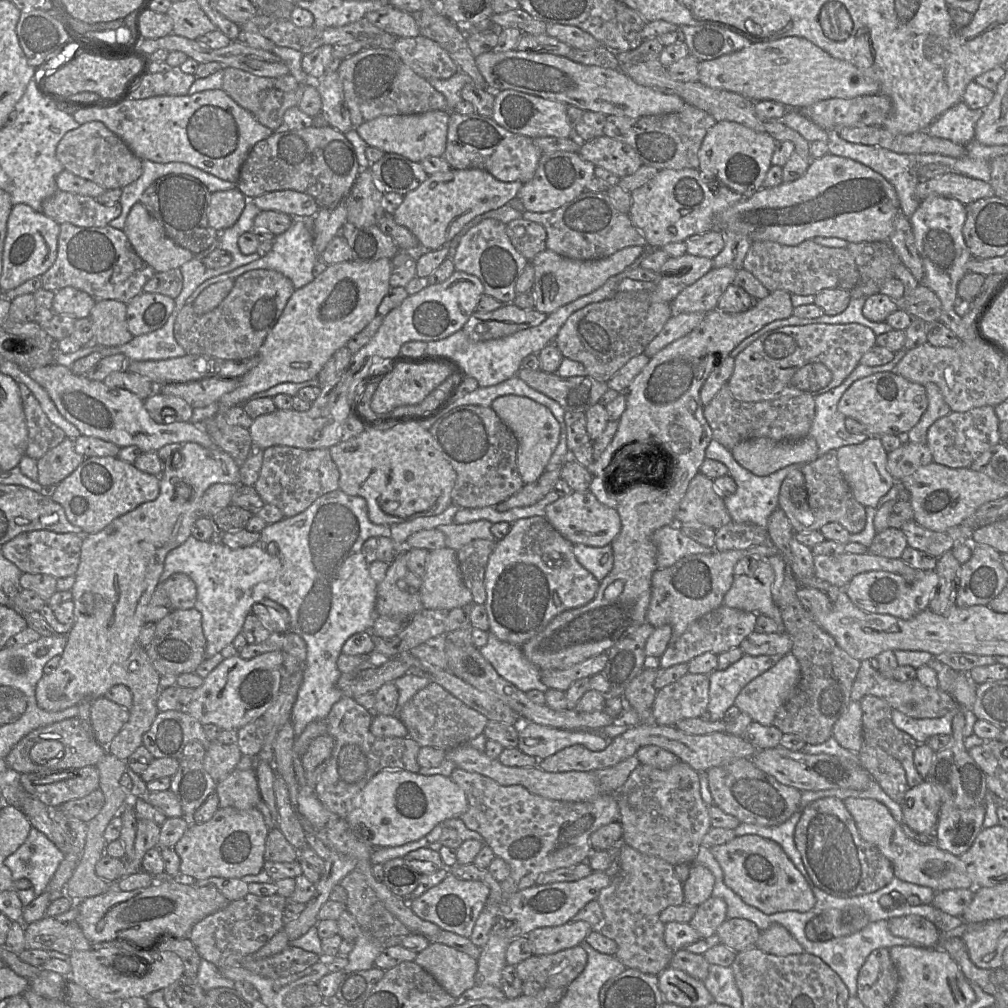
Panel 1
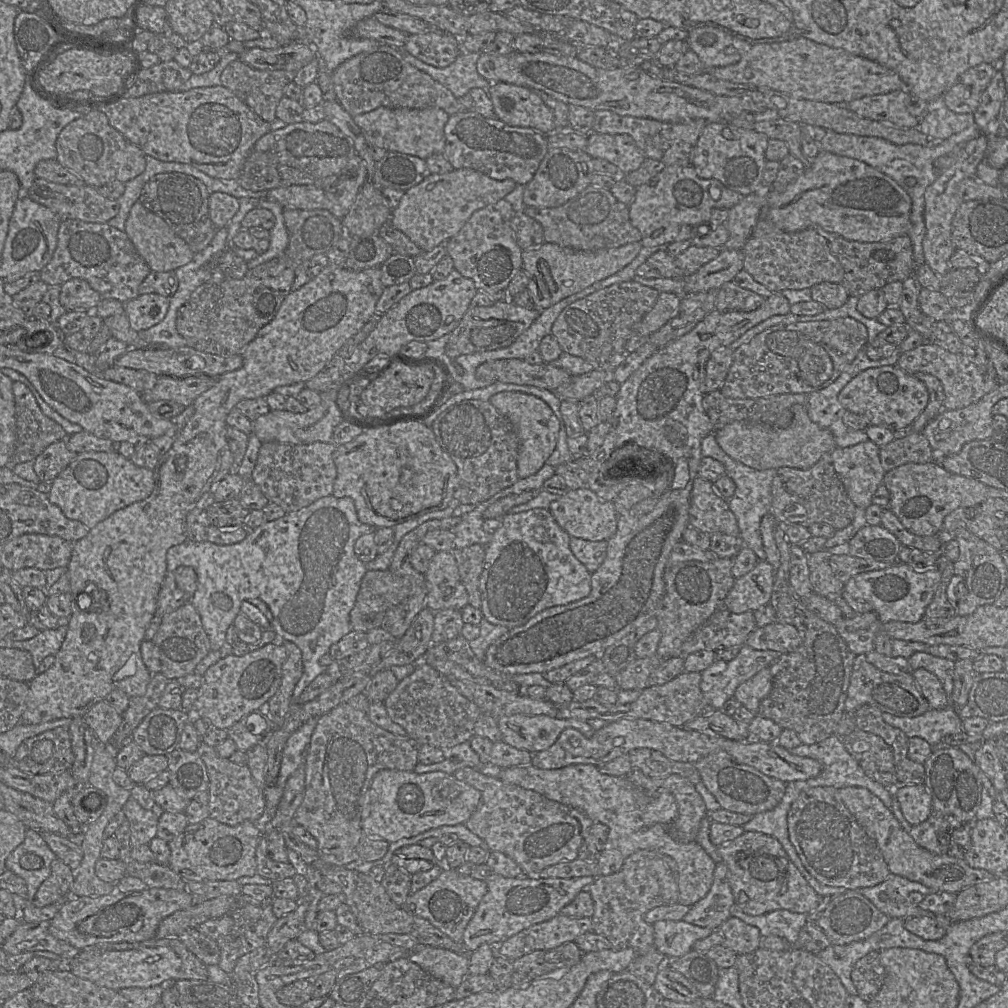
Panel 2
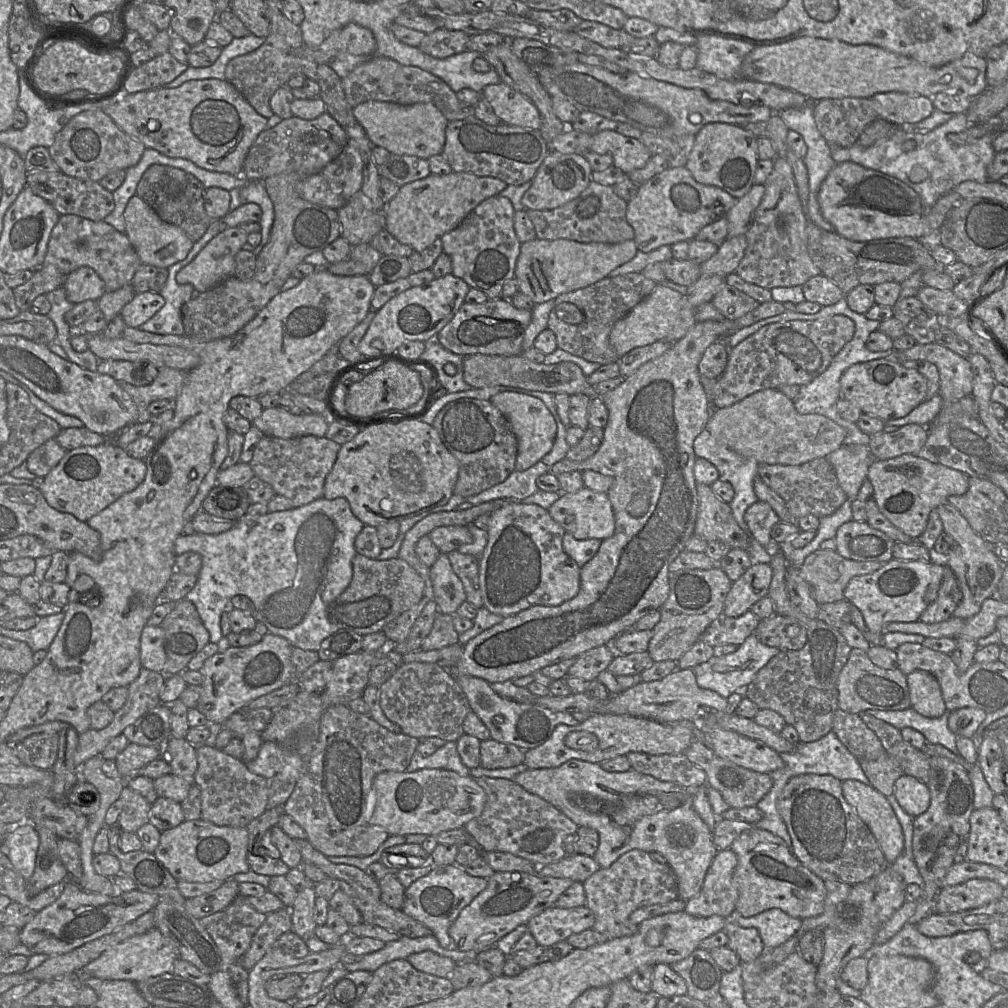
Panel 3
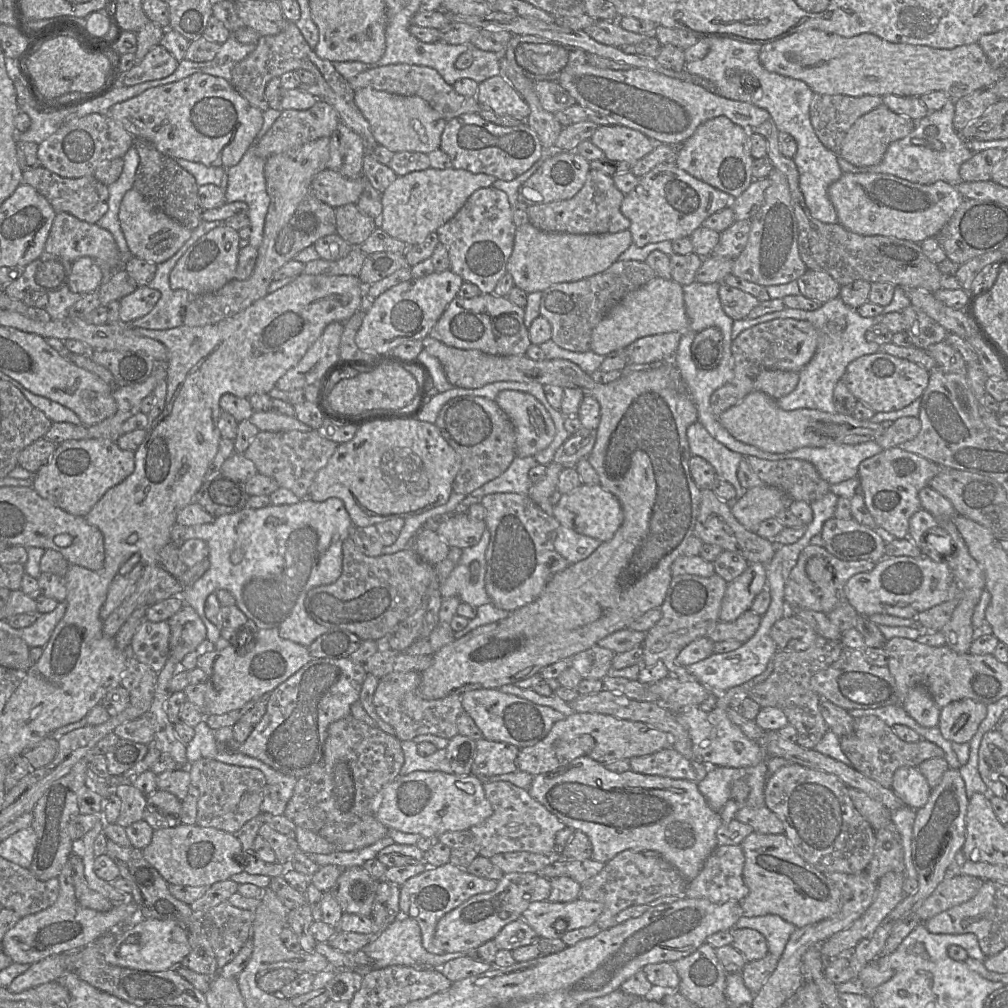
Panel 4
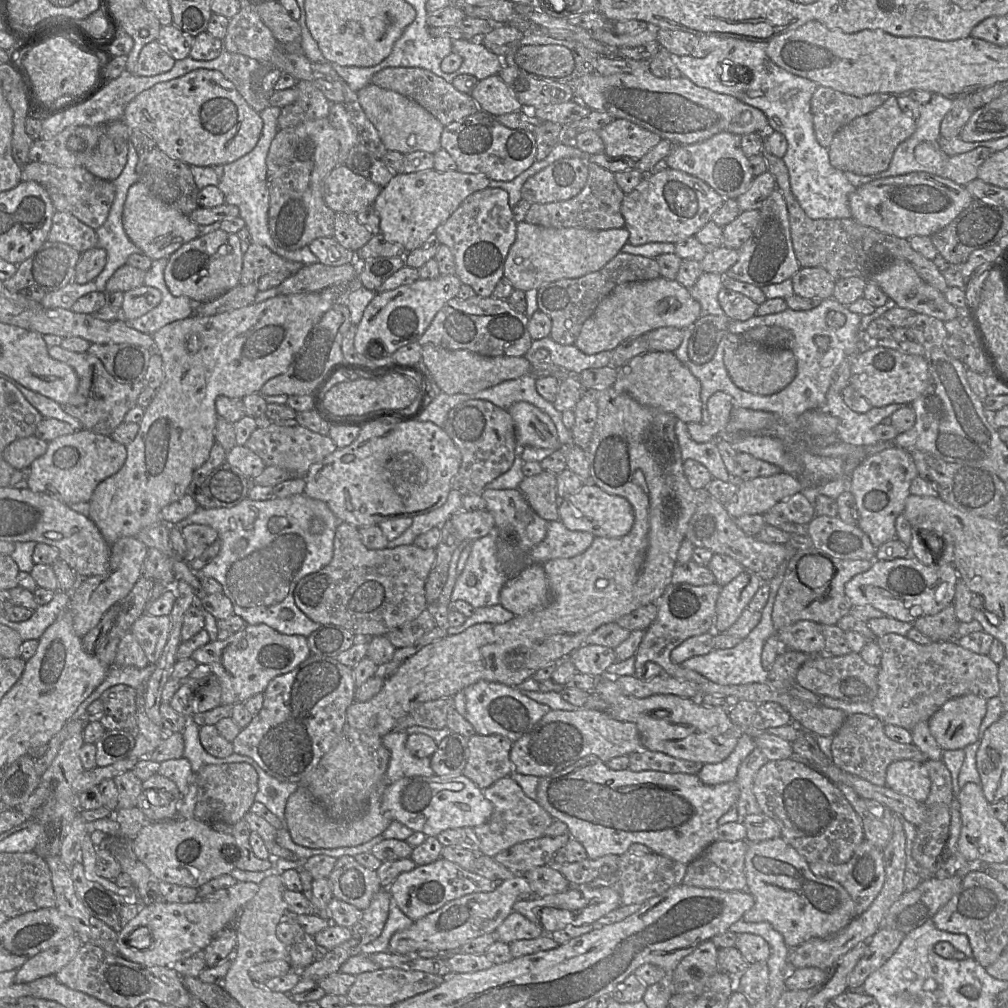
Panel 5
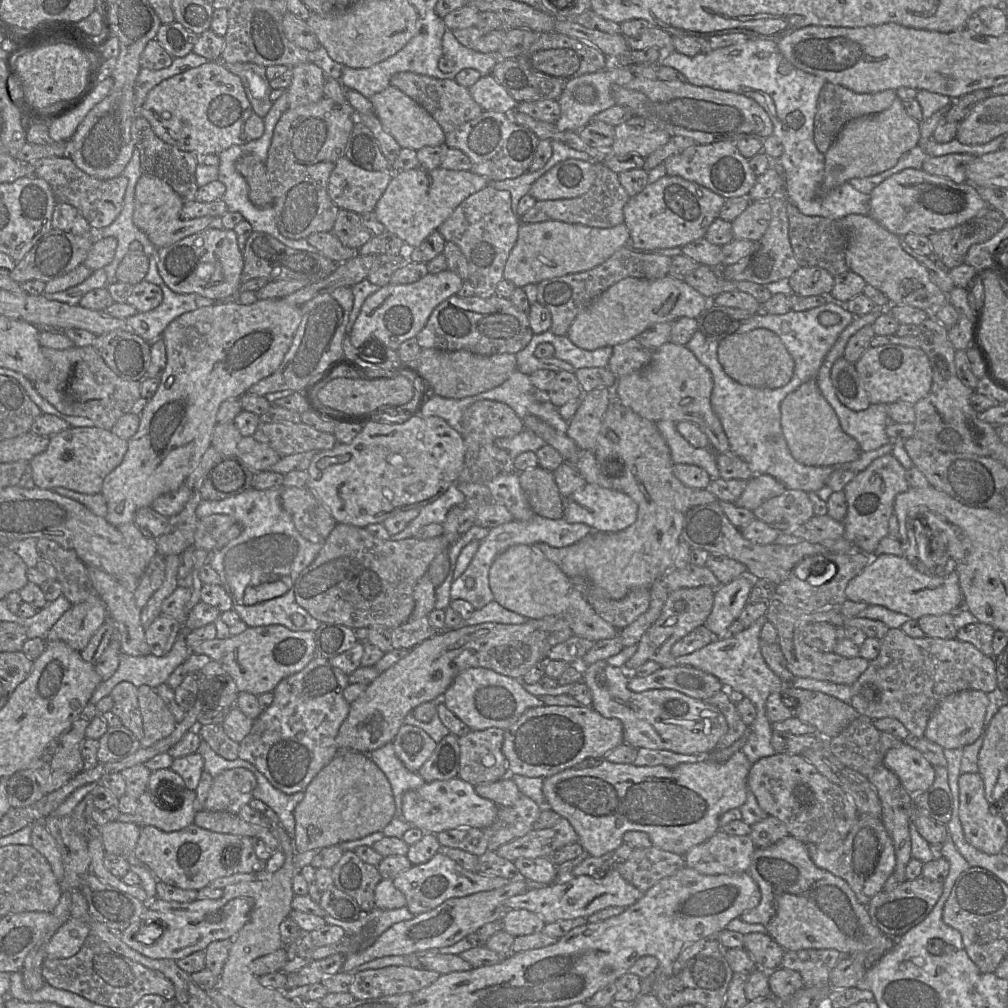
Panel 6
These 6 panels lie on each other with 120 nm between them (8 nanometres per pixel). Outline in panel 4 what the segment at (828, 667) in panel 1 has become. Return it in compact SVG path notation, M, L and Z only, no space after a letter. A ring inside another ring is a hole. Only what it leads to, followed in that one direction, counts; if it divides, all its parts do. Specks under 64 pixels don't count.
M817 635L813 645L804 651L778 650L773 657L774 669L770 676L748 693L748 698L757 702L761 708L775 707L784 713L788 723L797 730L796 744L803 748L814 749L829 730L820 713L820 696L811 688L810 679L814 674L835 662L843 647L842 641Z

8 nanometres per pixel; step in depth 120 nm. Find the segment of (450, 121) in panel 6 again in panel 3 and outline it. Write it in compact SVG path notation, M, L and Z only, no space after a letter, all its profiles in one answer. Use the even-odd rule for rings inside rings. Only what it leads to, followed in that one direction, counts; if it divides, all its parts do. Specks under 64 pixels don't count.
M387 57L373 58L357 66L342 79L342 85L346 100L352 108L370 100L402 105L432 103L448 121L461 120L473 116L475 112L475 106L460 101L439 77L416 66L404 66Z

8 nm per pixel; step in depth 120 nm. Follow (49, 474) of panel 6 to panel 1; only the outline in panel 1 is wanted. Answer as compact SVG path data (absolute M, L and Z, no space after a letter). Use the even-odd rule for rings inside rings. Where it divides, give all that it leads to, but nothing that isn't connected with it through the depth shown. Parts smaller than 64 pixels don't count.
M88 457L77 469L56 485L52 500L60 504L68 521L81 528L84 535L95 534L104 529L114 519L134 510L139 505L154 501L160 492L159 477L138 470L133 464L118 457Z

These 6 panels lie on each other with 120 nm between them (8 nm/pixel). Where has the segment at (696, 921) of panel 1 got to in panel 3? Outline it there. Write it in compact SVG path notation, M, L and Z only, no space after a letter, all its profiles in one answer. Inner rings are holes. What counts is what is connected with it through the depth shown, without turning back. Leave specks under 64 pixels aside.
M730 848L719 850L707 870L700 893L686 901L684 911L695 917L732 919L738 899L733 882L736 865L736 855Z

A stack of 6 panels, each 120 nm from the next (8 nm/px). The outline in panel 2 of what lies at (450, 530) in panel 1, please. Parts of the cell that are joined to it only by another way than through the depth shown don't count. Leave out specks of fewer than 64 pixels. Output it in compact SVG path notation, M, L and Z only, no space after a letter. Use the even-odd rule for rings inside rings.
M473 510L461 517L461 521L451 530L455 534L454 549L462 549L472 544L487 545L492 534L484 531L484 511Z

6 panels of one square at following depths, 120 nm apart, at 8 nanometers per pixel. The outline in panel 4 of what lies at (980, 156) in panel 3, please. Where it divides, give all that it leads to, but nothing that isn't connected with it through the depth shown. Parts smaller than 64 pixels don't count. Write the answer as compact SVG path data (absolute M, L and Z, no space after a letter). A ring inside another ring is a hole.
M949 100L940 110L930 111L925 117L917 120L915 127L906 137L892 142L883 159L876 165L858 167L837 154L837 161L842 172L851 173L883 173L919 184L932 184L945 181L952 185L962 182L959 170L974 152L967 146L967 141L953 125L955 100ZM911 161L917 162L917 169L910 170Z

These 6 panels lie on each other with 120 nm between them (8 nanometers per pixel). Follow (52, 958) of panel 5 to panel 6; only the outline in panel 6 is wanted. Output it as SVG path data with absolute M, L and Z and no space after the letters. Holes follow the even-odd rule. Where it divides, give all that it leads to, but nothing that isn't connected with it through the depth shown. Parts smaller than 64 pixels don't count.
M70 917L48 940L45 957L69 958L75 955L89 934L90 928L86 922Z

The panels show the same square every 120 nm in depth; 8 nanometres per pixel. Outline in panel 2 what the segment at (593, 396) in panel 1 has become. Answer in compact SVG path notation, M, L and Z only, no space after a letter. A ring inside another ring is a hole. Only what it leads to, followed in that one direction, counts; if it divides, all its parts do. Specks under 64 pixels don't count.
M594 369L588 373L571 376L567 383L551 392L554 392L561 400L580 402L611 381L614 381L614 371Z

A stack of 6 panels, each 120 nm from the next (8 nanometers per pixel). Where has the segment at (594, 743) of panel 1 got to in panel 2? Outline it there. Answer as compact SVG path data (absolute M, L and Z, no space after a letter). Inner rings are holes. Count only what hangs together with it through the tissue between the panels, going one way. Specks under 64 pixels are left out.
M513 714L496 720L504 743L530 753L548 749L567 728L576 729L587 738L592 737L595 732L585 721L573 718L561 719L543 714Z

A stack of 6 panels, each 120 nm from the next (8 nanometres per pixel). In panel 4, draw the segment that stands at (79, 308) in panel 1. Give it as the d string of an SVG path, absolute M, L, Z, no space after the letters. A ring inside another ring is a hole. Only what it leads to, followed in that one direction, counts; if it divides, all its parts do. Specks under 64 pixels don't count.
M82 257L72 263L68 282L68 287L72 292L86 295L97 292L101 285L102 271L93 259Z

